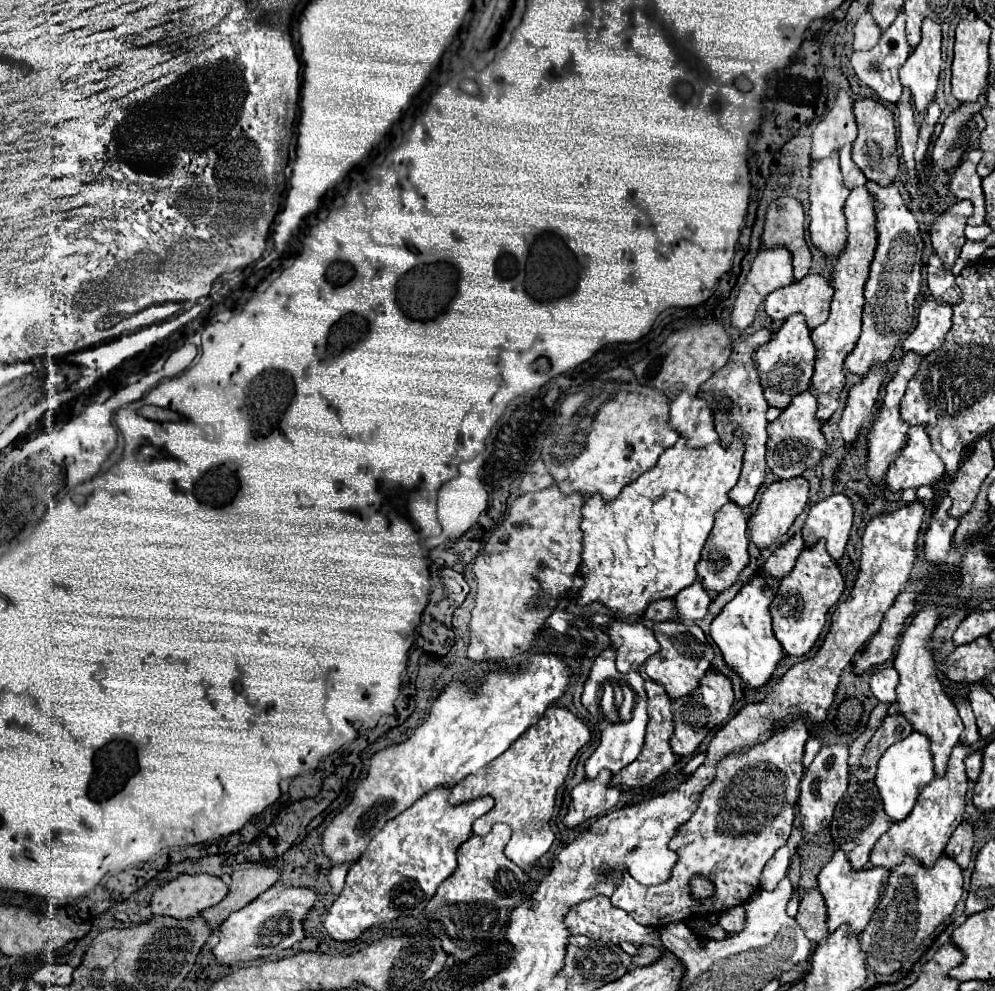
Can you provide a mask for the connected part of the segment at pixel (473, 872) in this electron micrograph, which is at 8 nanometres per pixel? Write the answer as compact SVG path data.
M497 823L487 837L469 837L457 851L457 869L447 877L433 899L425 907L429 931L439 937L443 951L459 961L475 957L483 945L501 941L509 923L509 913L521 903L521 887L525 873L505 855L505 845L511 839L511 827Z

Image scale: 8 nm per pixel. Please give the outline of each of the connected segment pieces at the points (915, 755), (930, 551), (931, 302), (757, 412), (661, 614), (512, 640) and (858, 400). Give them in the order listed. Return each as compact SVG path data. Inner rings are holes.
M911 733L909 737L893 743L883 753L883 757L877 763L875 785L877 785L881 801L883 801L883 811L887 813L891 823L899 823L911 813L919 791L933 777L935 777L935 773L933 773L933 757L931 757L931 749L929 749L929 739L921 733Z
M945 497L933 519L931 519L931 525L925 533L925 555L931 563L941 563L943 559L947 559L947 553L949 553L949 545L951 545L951 539L955 535L955 529L957 529L957 519L949 517L949 507L951 507L951 499Z
M927 299L917 315L917 327L915 331L903 341L903 353L915 353L915 355L929 355L931 351L937 351L945 335L951 329L951 307L945 303L937 303L935 299Z
M761 329L755 335L747 337L745 341L739 341L733 345L731 357L727 361L727 365L723 369L719 369L709 381L705 381L701 385L701 391L697 393L699 397L703 397L713 411L713 425L721 437L721 445L727 447L731 445L731 441L735 439L737 431L747 433L747 439L743 443L745 453L743 453L743 469L739 475L737 485L729 491L729 499L735 501L739 507L747 507L755 495L757 489L761 487L763 479L765 479L765 443L767 443L767 419L765 413L769 409L765 397L763 397L763 389L759 385L759 377L757 377L757 369L751 361L751 353L759 347L765 345L771 339L771 331Z
M661 599L655 601L647 607L647 613L643 615L643 619L651 619L651 621L675 621L675 603L673 599Z
M553 485L517 497L509 507L507 517L491 531L483 551L473 563L473 573L479 585L469 623L469 661L505 665L531 649L545 619L555 611L557 601L573 585L583 539L579 529L583 503L583 495L565 497L559 487ZM543 597L549 599L543 601Z
M871 365L867 375L849 391L845 411L839 421L839 431L845 441L855 441L861 425L873 417L877 409L877 395L887 379L887 365Z

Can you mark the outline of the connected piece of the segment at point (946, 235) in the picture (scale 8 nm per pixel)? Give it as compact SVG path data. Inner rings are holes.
M965 199L957 201L949 209L945 209L945 213L941 213L939 219L935 219L935 223L931 227L933 249L947 269L951 269L955 265L959 251L965 245L963 229L967 225L967 217L971 213L973 213L971 201L965 201Z

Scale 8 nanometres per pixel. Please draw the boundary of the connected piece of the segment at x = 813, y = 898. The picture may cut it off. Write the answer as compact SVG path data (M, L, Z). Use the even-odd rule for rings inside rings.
M817 889L809 891L803 897L803 901L799 903L799 913L797 913L795 921L805 931L805 937L811 943L821 943L827 937L825 903L823 903L823 895Z

